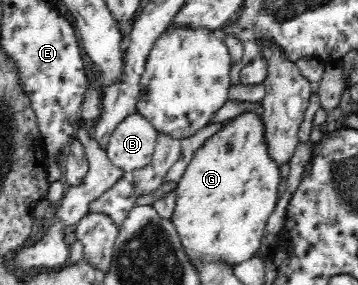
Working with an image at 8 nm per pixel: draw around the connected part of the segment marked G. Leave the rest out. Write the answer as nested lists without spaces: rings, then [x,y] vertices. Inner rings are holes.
[[[245,110],[223,125],[195,151],[176,187],[176,207],[171,217],[193,265],[201,257],[213,257],[239,265],[255,256],[260,248],[269,217],[276,209],[281,183],[279,162],[269,152],[262,110]]]

